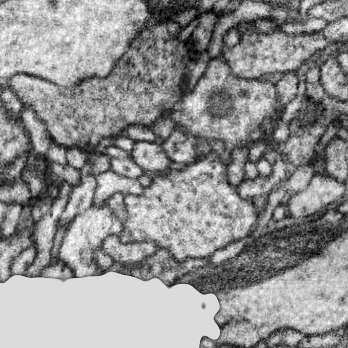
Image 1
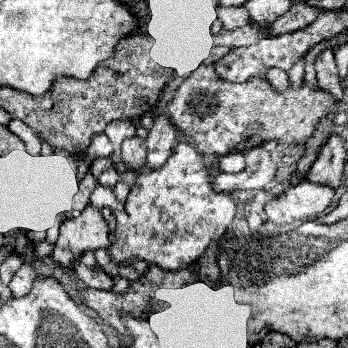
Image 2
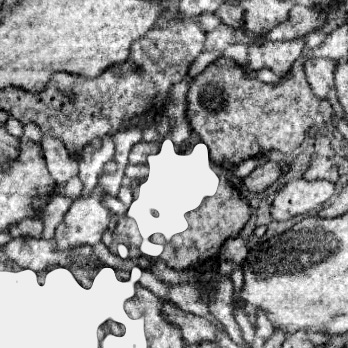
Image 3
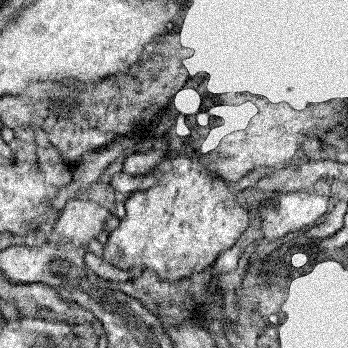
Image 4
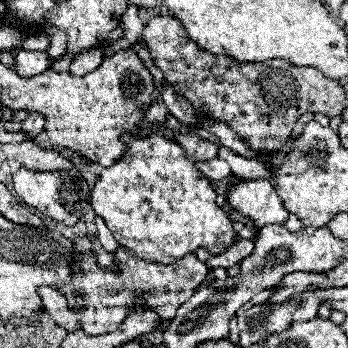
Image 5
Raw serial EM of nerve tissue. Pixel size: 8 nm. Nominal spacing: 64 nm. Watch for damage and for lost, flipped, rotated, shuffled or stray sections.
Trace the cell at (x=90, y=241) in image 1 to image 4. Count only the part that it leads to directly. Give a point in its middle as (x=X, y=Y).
(x=84, y=220)

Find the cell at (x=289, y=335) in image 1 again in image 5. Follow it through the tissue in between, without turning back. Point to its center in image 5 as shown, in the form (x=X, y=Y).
(x=101, y=299)

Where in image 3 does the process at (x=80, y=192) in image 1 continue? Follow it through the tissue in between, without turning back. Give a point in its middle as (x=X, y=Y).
(x=101, y=151)

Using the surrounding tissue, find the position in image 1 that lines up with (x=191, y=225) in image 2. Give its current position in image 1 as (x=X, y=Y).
(x=215, y=223)

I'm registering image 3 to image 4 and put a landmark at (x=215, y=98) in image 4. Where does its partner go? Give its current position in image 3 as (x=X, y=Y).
(x=219, y=83)

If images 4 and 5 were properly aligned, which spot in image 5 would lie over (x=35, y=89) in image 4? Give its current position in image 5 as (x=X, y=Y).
(x=308, y=78)

